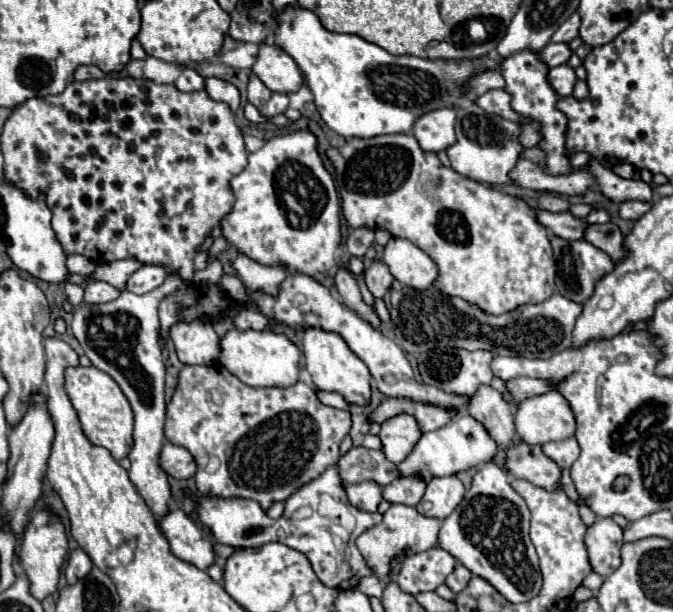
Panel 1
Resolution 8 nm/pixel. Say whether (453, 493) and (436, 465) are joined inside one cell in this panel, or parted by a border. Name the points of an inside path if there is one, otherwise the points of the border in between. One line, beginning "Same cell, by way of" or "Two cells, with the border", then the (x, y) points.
Two cells, with the border (426, 483), (429, 483), (433, 478), (442, 478), (443, 476), (457, 475)

